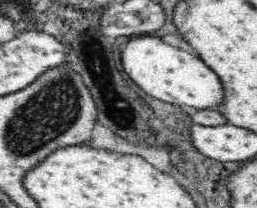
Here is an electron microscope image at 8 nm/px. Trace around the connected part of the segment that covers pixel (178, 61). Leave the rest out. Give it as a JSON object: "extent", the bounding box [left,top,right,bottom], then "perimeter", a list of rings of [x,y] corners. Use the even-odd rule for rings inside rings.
{"extent":[121,37,223,110],"perimeter":[[[160,37],[131,39],[121,51],[121,61],[131,81],[155,99],[189,110],[215,109],[223,101],[223,87],[217,74],[203,60],[163,42]]]}

